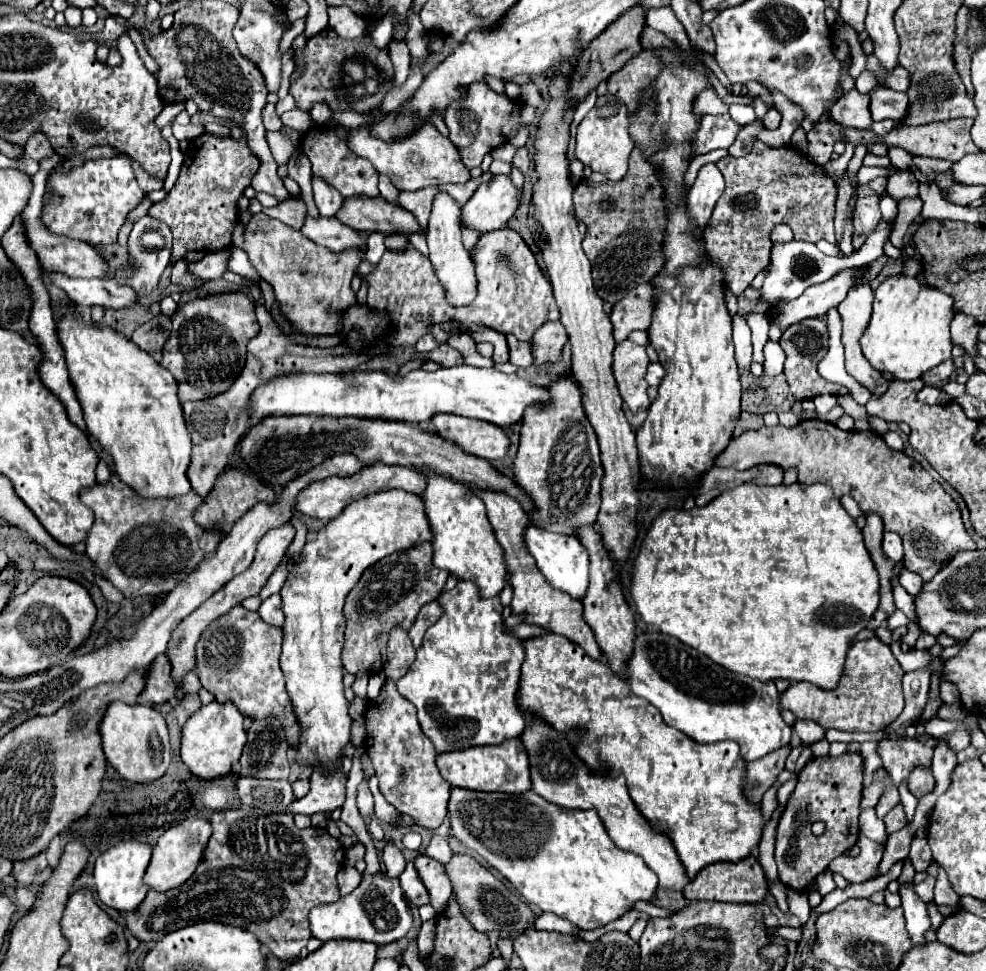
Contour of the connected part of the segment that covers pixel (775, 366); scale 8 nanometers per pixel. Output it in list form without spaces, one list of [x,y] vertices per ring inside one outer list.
[[[767,341],[763,353],[765,353],[765,365],[763,365],[765,373],[771,377],[779,375],[783,371],[783,361],[785,361],[785,353],[781,345],[777,341]]]

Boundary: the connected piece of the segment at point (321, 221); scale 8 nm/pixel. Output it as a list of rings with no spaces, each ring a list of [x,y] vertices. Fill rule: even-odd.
[[[305,215],[301,233],[313,243],[327,247],[329,251],[343,251],[351,247],[365,247],[365,239],[355,229],[349,229],[335,217],[311,217]]]

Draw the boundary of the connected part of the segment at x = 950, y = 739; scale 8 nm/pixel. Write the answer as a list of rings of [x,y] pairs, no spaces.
[[[963,727],[957,729],[957,731],[951,733],[951,735],[943,735],[941,739],[945,739],[949,745],[953,745],[953,750],[957,753],[969,745],[969,735],[967,735],[967,731],[965,731]]]

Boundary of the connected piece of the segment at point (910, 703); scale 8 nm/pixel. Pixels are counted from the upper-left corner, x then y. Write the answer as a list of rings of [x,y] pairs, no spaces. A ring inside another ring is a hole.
[[[913,671],[913,673],[905,673],[903,675],[903,697],[905,697],[905,709],[899,715],[899,719],[895,721],[895,725],[889,725],[889,731],[897,731],[897,735],[893,735],[891,739],[901,739],[903,731],[907,729],[907,725],[913,725],[927,701],[927,691],[929,691],[929,679],[931,675],[927,671]]]

